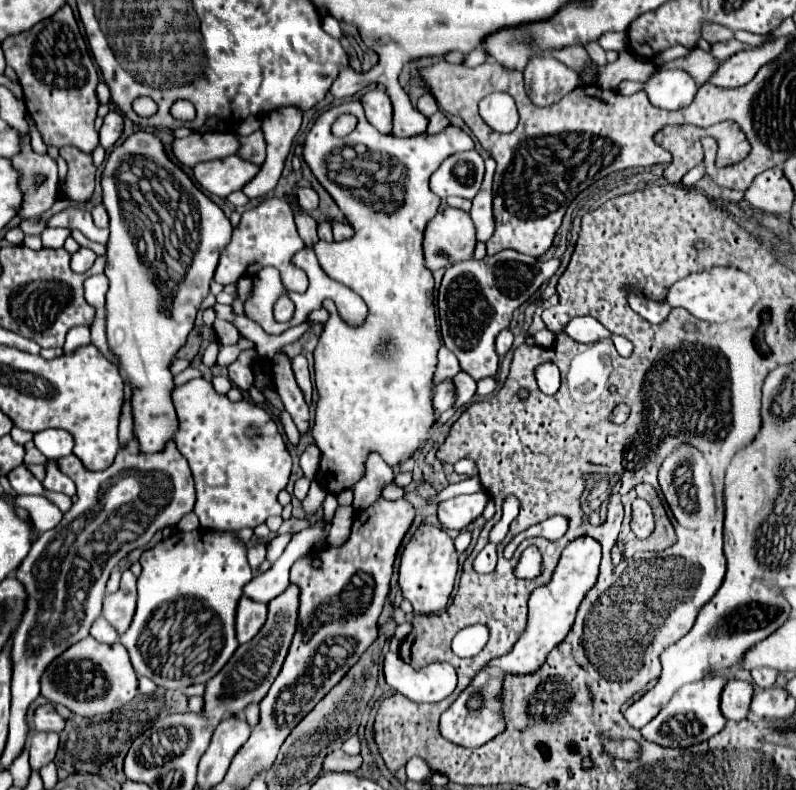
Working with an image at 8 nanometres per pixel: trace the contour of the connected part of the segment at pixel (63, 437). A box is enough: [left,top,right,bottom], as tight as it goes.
[33,428,75,460]

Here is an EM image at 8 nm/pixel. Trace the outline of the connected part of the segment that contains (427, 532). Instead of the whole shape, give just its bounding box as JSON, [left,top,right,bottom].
[399,522,459,614]

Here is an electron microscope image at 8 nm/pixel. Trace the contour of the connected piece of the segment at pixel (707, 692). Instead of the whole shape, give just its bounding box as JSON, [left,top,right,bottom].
[641,676,727,748]

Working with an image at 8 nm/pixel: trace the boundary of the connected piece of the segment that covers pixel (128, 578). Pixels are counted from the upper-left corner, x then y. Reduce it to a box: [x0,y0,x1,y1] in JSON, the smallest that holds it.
[103,568,137,636]

